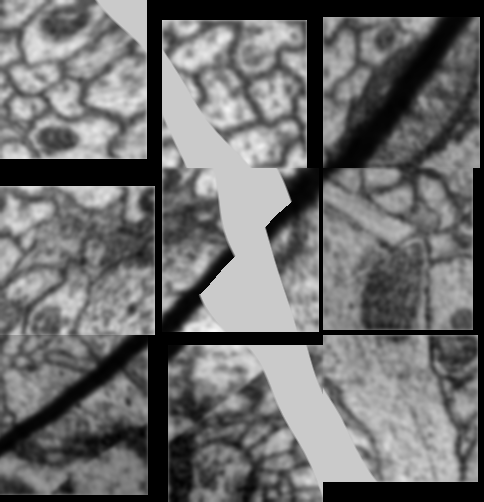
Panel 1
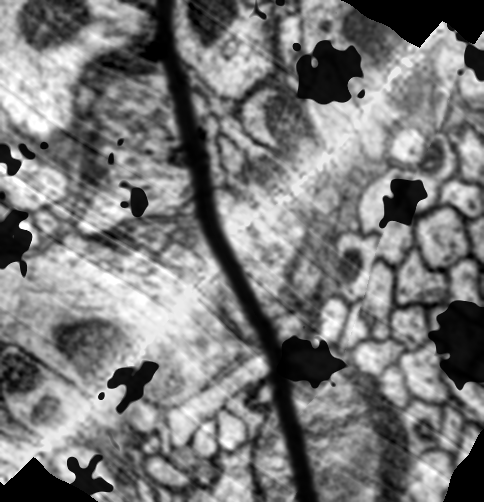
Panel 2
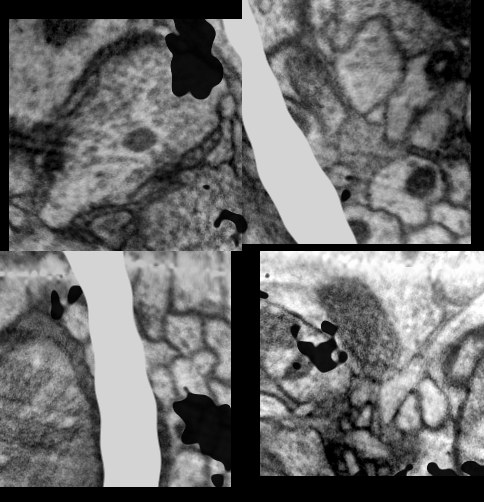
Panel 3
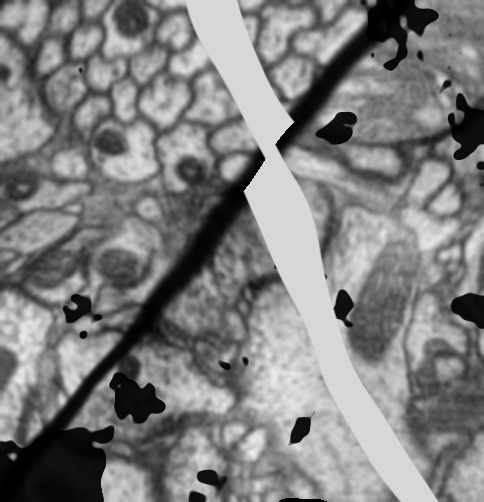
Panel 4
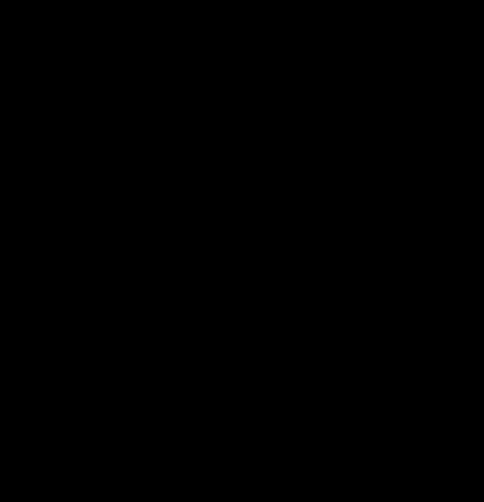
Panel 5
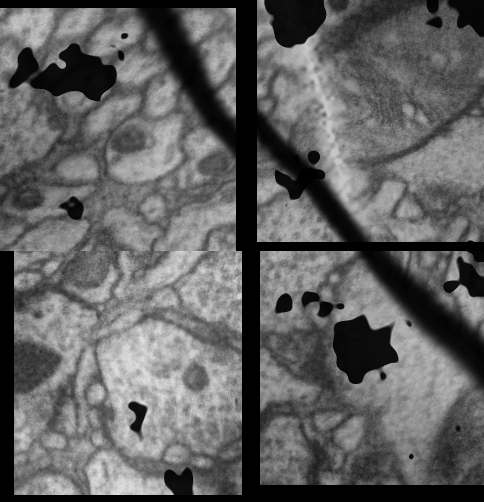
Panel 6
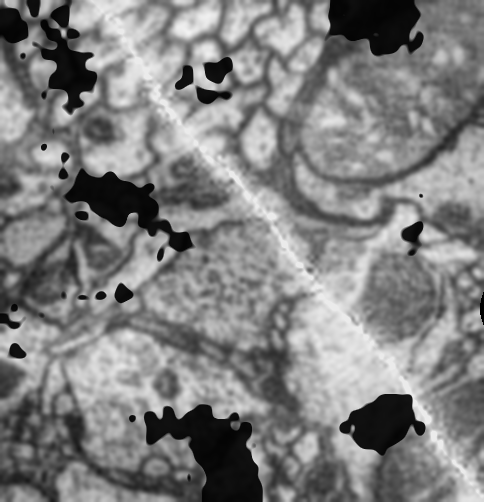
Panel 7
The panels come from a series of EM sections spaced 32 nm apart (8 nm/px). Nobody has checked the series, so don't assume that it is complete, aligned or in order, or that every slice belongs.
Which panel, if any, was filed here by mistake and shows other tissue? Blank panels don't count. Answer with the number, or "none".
none

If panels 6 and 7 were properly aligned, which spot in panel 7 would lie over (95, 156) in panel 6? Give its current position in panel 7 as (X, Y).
(69, 141)

